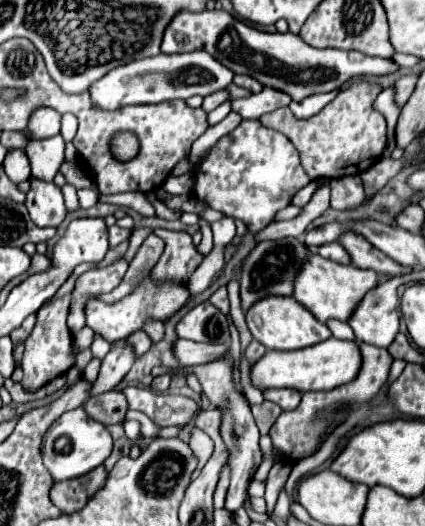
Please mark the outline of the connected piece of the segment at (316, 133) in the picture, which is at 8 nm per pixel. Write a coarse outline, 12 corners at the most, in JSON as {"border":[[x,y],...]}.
{"border":[[356,81],[320,113],[280,107],[310,179],[360,175],[386,149],[380,83]]}

